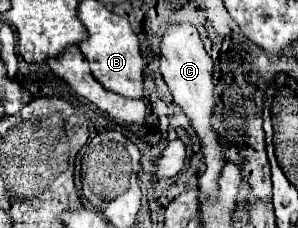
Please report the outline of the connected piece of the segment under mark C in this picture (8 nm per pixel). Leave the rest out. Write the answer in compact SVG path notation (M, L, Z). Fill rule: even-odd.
M188 22L168 26L168 30L164 32L164 36L160 40L158 60L160 60L160 72L162 72L170 92L174 96L174 102L178 106L182 106L182 112L190 118L192 126L196 128L196 132L200 136L202 154L204 154L204 162L206 162L206 170L200 176L200 190L214 196L216 190L218 190L220 170L224 168L224 160L220 156L220 142L216 138L216 134L210 130L210 118L212 118L212 110L214 110L214 104L216 104L216 100L212 96L212 90L214 90L212 68L214 68L214 62L206 54L204 44L202 44L196 28Z

